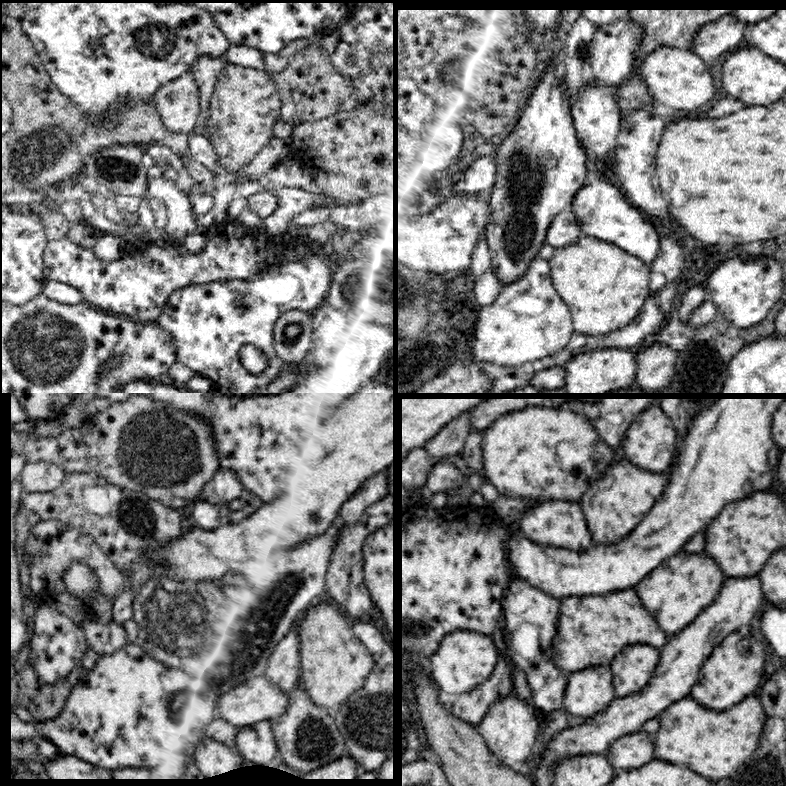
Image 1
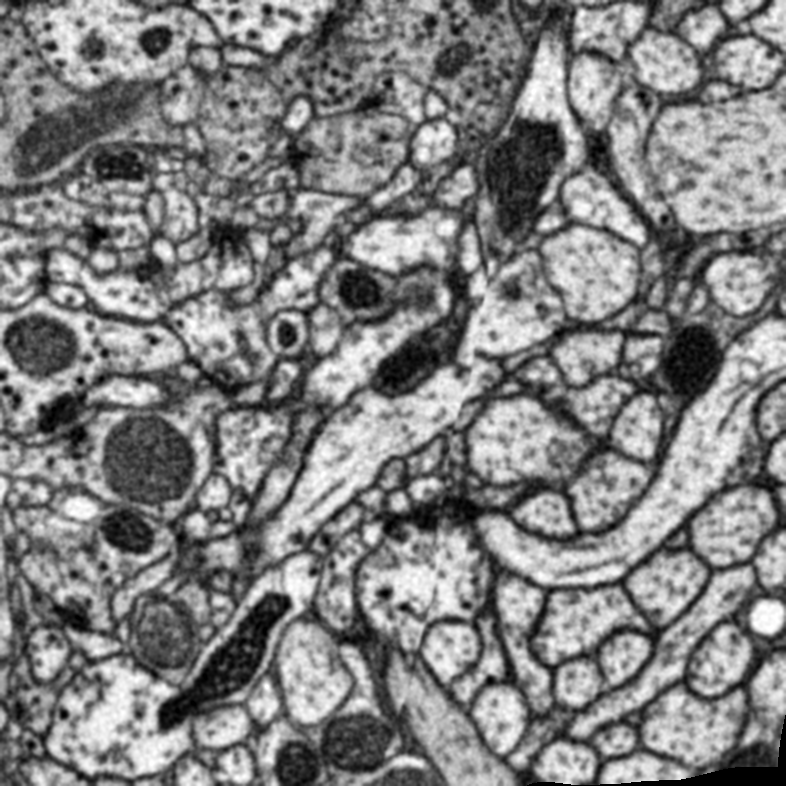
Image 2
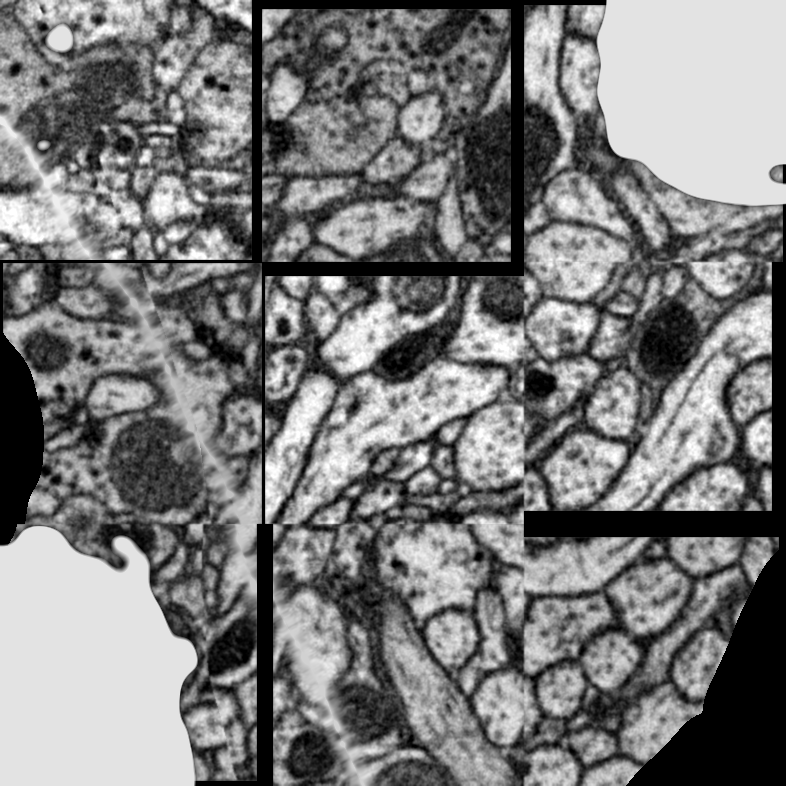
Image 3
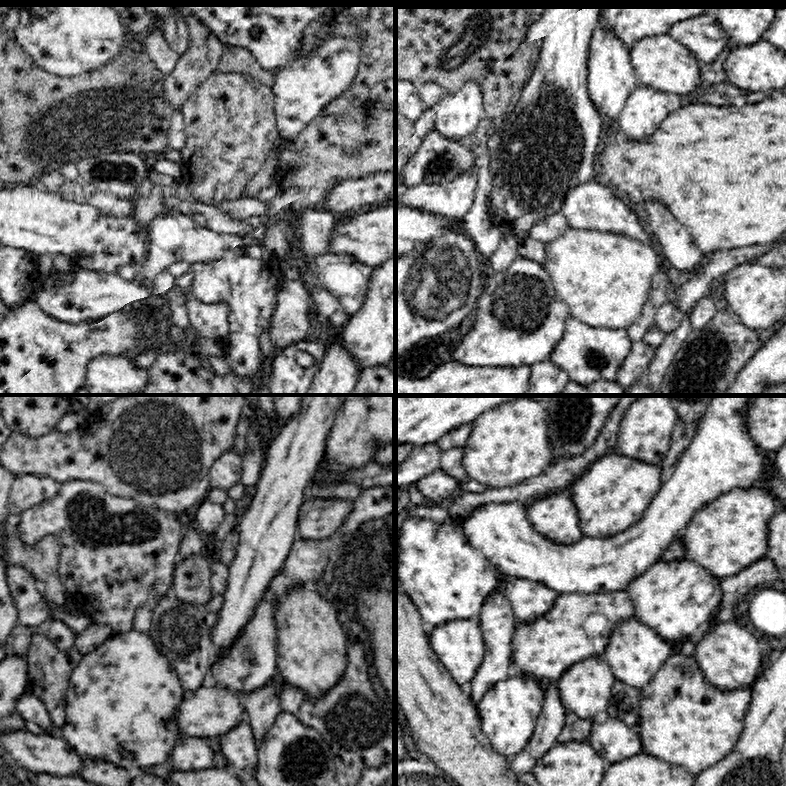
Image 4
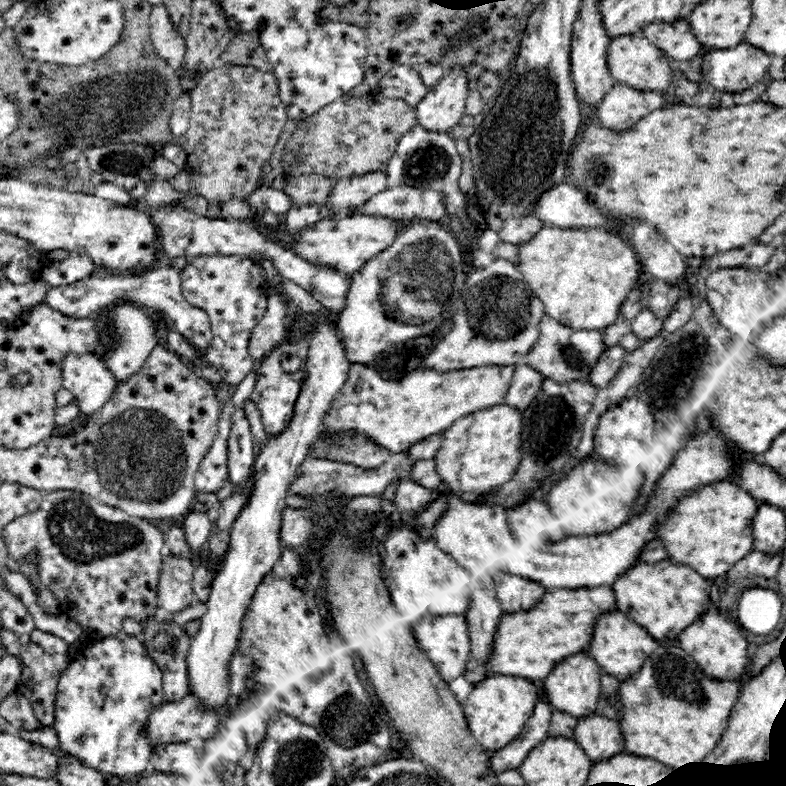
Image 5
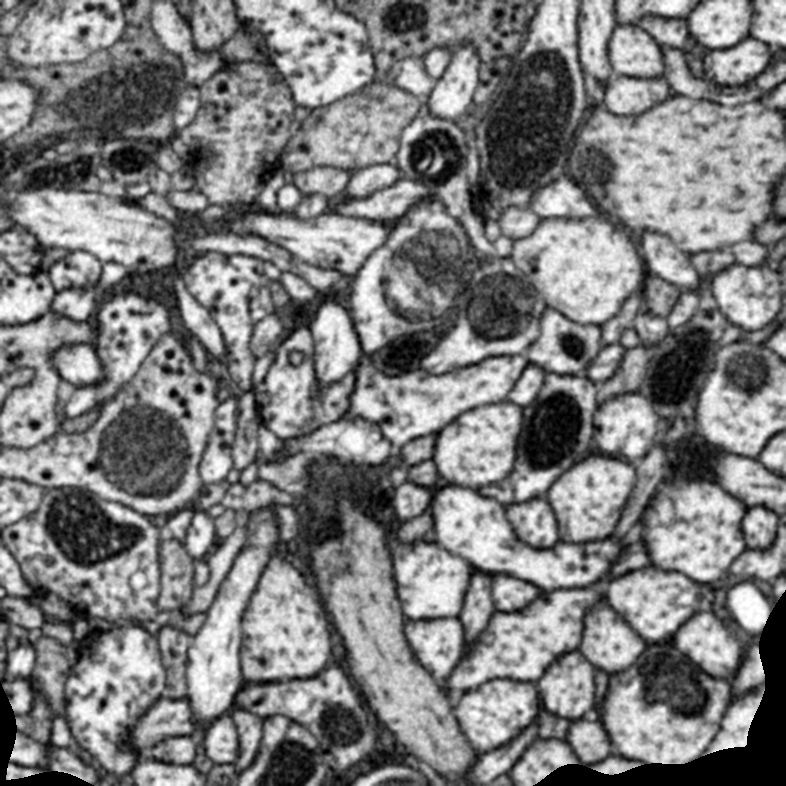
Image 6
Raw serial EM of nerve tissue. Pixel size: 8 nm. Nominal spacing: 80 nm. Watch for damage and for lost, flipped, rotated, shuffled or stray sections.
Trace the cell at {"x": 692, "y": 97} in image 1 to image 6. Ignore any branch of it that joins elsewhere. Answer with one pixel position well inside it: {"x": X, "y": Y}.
{"x": 633, "y": 53}

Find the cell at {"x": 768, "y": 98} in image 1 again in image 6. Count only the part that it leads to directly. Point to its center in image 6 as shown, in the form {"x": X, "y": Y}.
{"x": 733, "y": 67}

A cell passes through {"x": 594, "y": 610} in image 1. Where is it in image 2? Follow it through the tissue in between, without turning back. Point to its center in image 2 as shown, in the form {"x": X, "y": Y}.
{"x": 575, "y": 620}

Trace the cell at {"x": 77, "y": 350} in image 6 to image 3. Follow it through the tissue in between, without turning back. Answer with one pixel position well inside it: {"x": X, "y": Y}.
{"x": 110, "y": 396}

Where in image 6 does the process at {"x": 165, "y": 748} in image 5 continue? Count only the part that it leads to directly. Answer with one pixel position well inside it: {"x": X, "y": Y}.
{"x": 178, "y": 750}

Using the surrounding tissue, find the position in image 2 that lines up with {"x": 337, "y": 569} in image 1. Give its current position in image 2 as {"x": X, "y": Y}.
{"x": 321, "y": 592}

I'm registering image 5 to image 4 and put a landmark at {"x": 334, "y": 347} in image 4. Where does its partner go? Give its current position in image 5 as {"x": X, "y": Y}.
{"x": 319, "y": 352}

